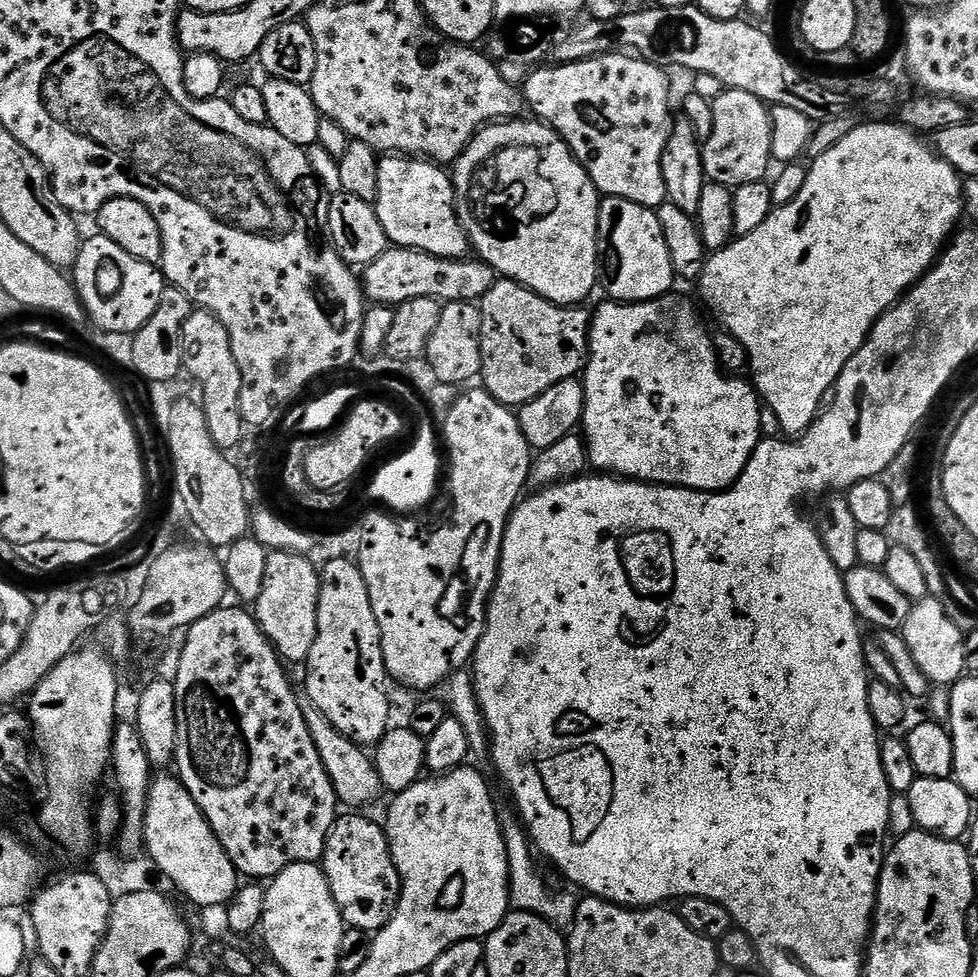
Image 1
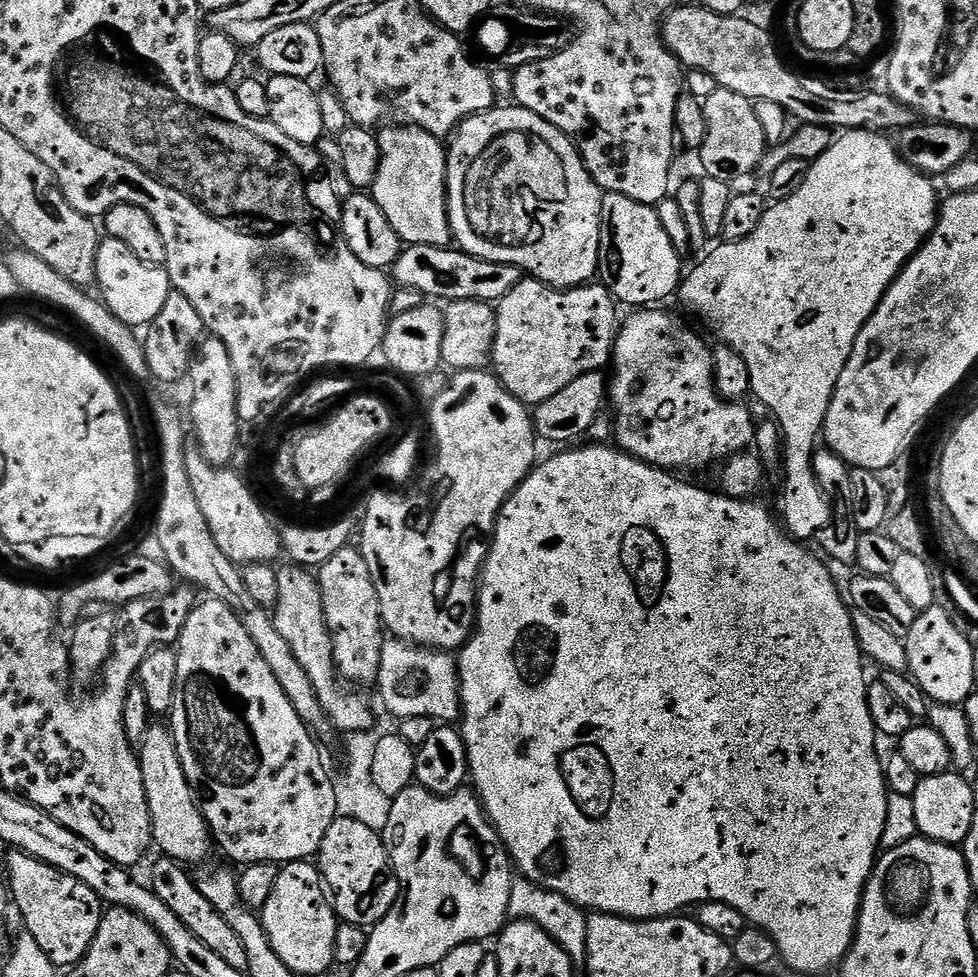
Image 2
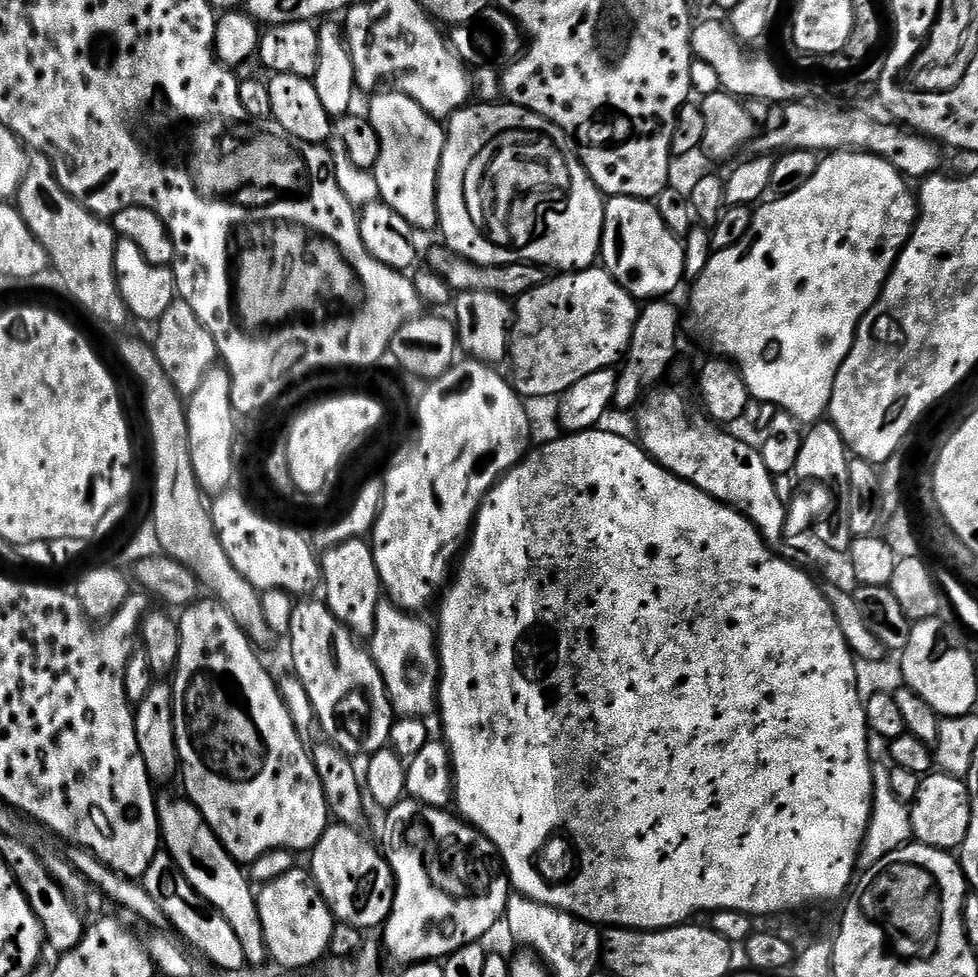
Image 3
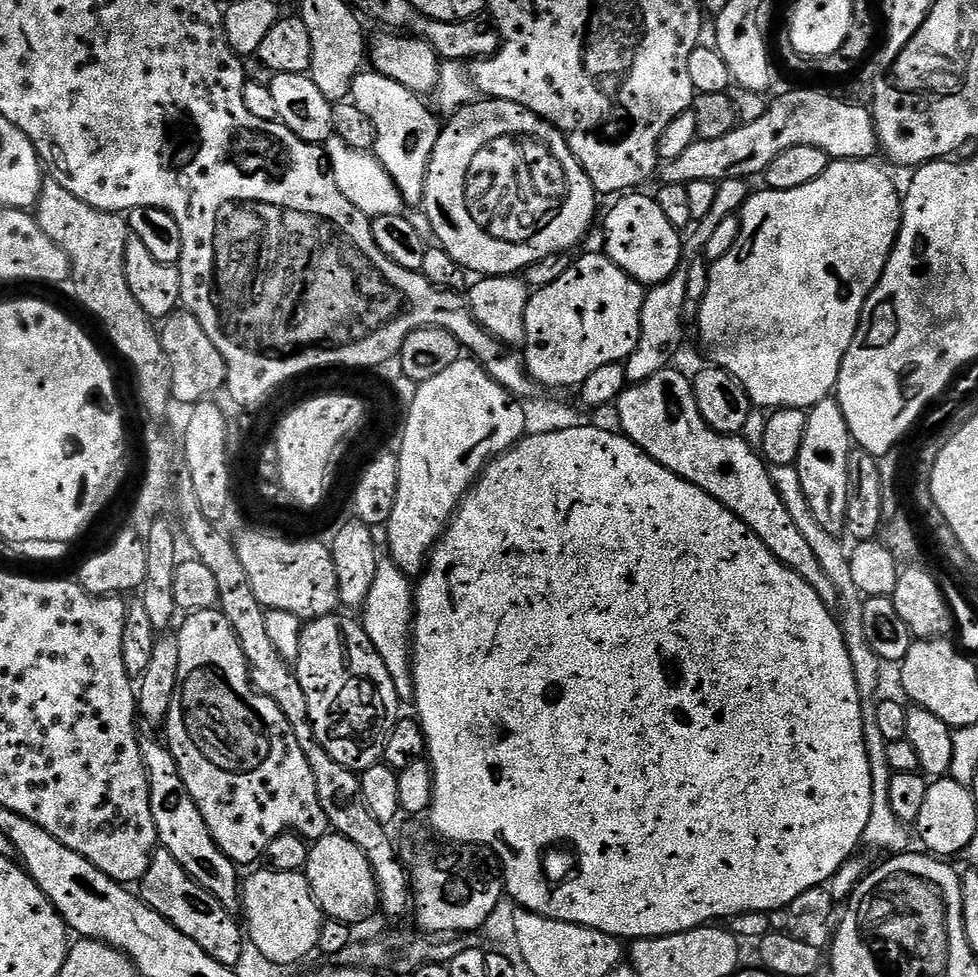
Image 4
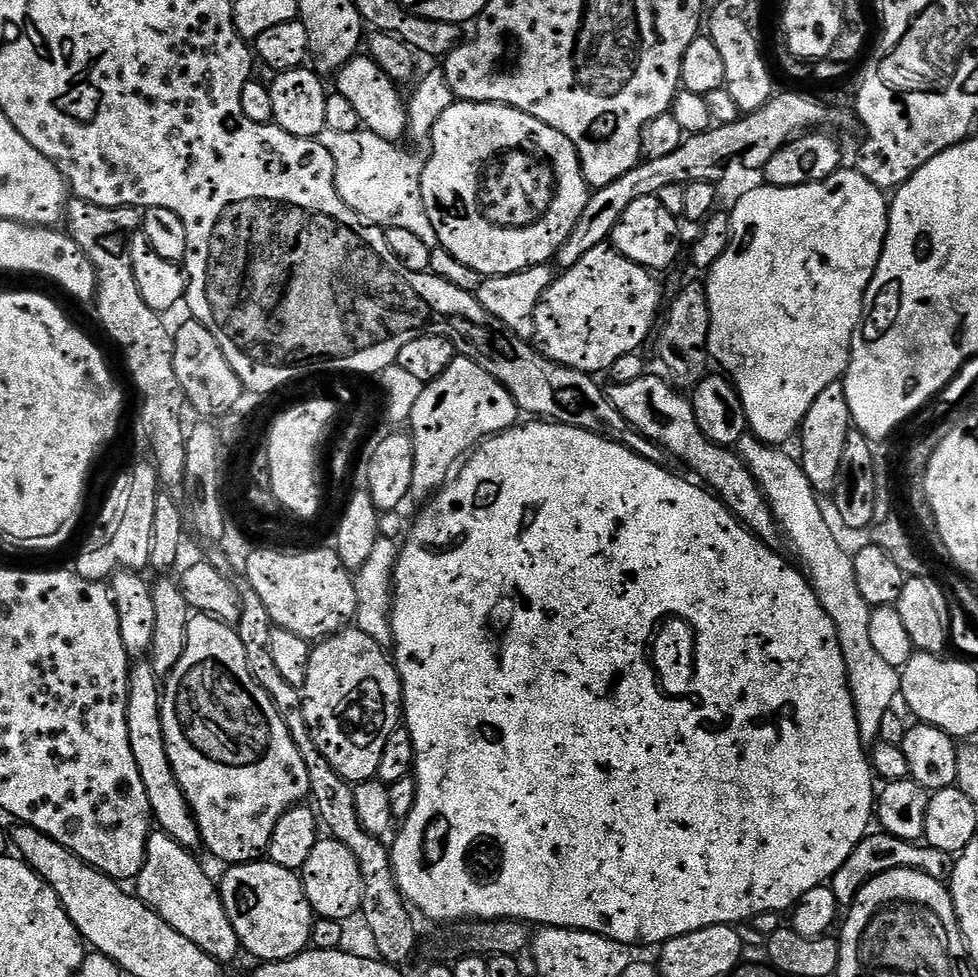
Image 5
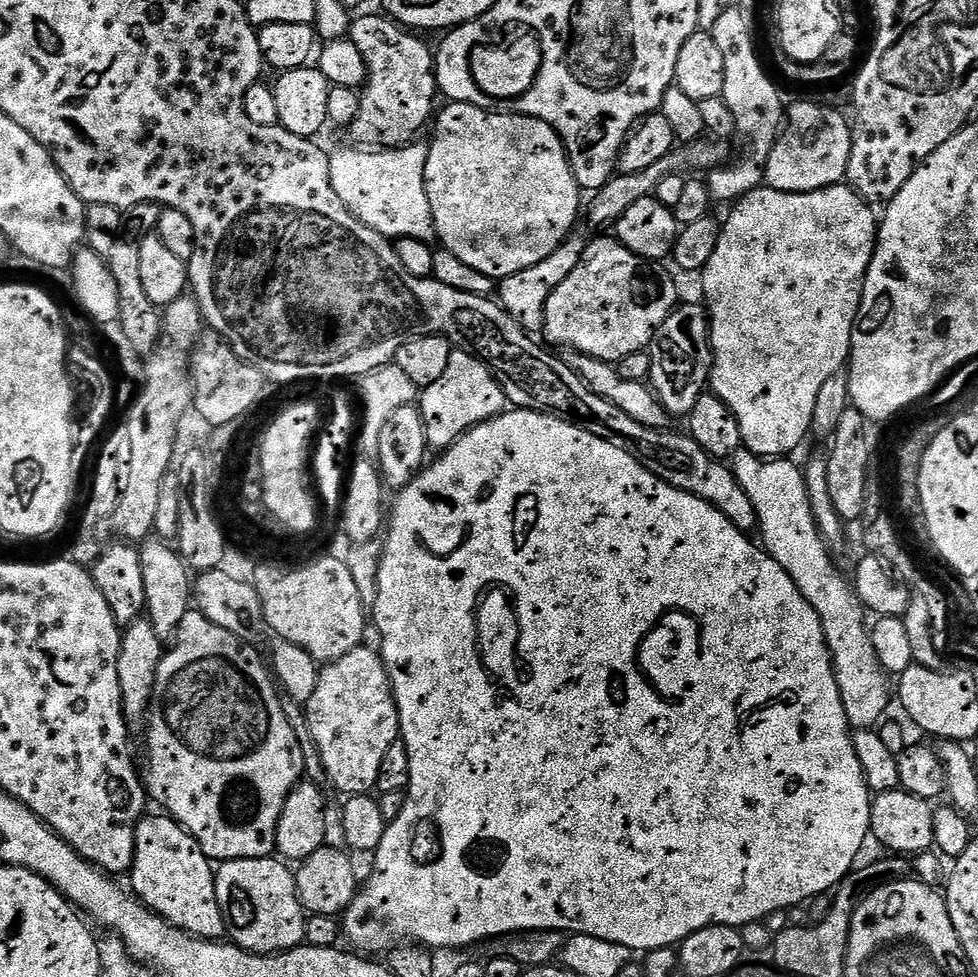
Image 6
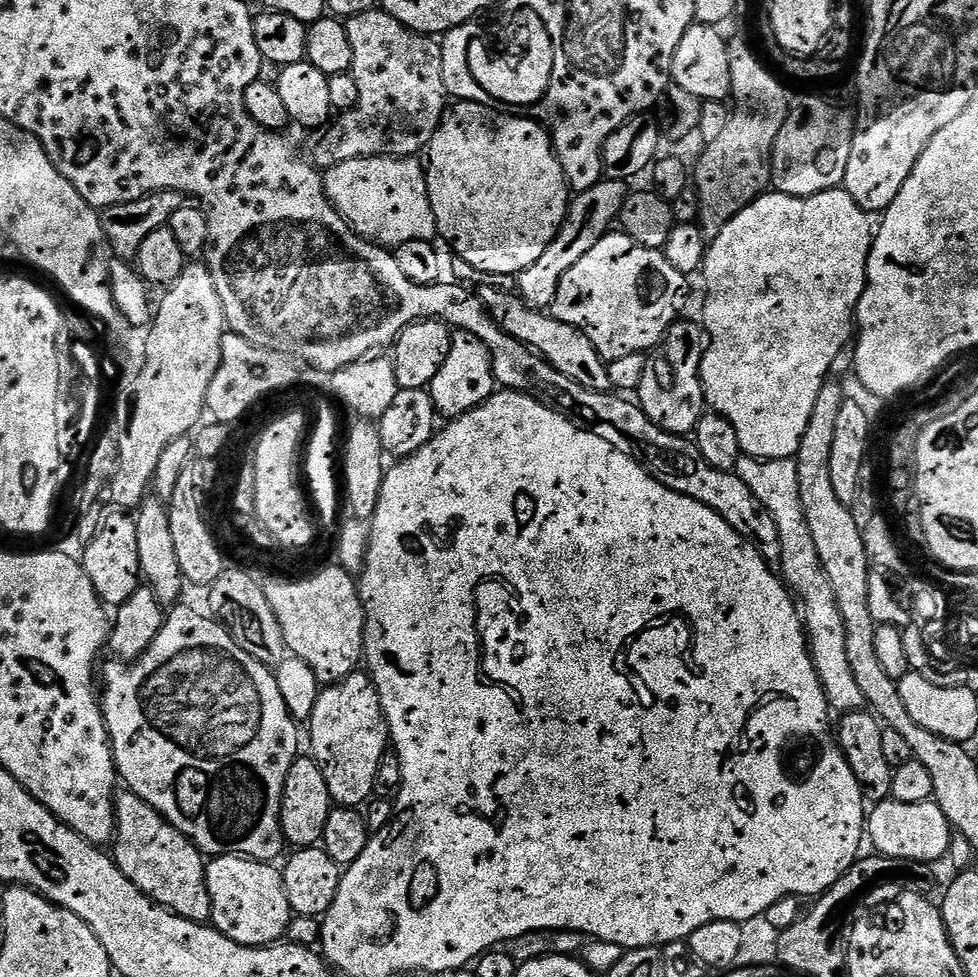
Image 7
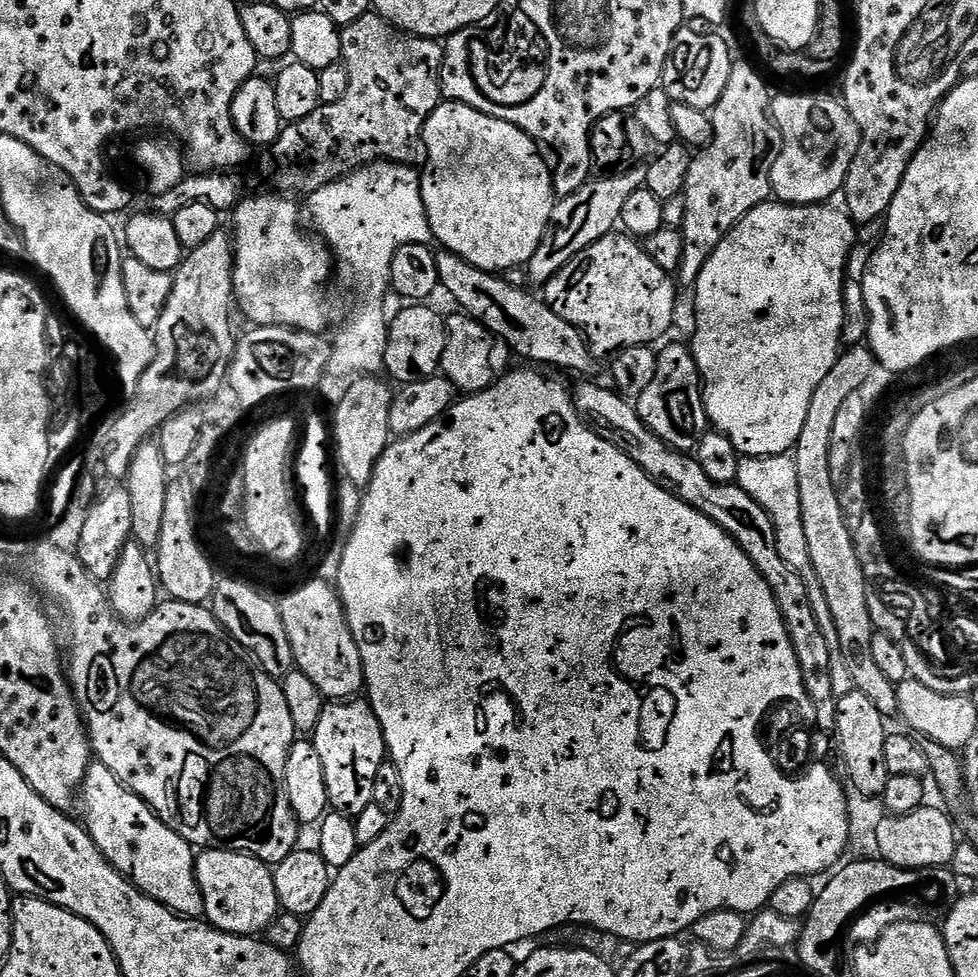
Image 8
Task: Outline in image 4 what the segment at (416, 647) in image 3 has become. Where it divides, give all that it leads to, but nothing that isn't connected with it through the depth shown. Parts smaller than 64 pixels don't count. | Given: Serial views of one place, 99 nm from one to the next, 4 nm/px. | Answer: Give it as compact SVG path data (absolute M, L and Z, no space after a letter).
M390 558L377 561L374 585L360 612L364 633L386 663L386 670L390 671L390 678L394 681L400 700L411 701L415 697L411 666L411 632L412 621L415 620L414 588L411 579Z

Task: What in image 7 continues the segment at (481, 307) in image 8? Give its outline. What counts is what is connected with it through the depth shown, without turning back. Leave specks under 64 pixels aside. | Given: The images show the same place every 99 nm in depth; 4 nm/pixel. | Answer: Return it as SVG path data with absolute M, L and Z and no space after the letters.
M496 288L479 289L478 295L488 313L492 315L492 319L502 330L506 330L506 334L518 338L518 342L527 344L543 360L549 360L559 372L566 374L566 378L595 392L609 391L608 364L600 357L590 338L586 338L586 334L582 334L574 326L556 319L551 314L545 314L539 308L531 308L519 295L507 296Z

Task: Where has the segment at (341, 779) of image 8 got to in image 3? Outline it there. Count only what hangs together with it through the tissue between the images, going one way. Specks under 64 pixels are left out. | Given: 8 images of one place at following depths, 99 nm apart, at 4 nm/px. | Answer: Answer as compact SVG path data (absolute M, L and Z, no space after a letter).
M308 602L293 607L290 630L286 633L292 647L291 671L306 686L306 694L310 694L320 731L351 757L371 756L387 745L394 723L386 682L369 649L336 621L327 604L304 603Z

